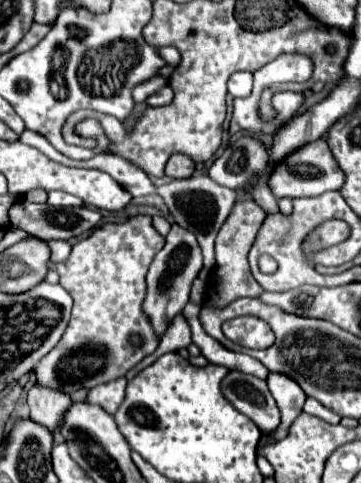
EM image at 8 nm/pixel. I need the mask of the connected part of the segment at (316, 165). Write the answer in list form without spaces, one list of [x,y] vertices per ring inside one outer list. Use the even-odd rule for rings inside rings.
[[[322,139],[302,145],[300,149],[296,149],[296,153],[290,153],[288,157],[284,157],[284,161],[280,161],[280,165],[276,165],[276,169],[272,169],[270,179],[268,179],[268,187],[276,199],[316,197],[320,193],[340,189],[342,183],[344,183],[344,173],[336,165],[336,161],[328,149],[328,143]]]

